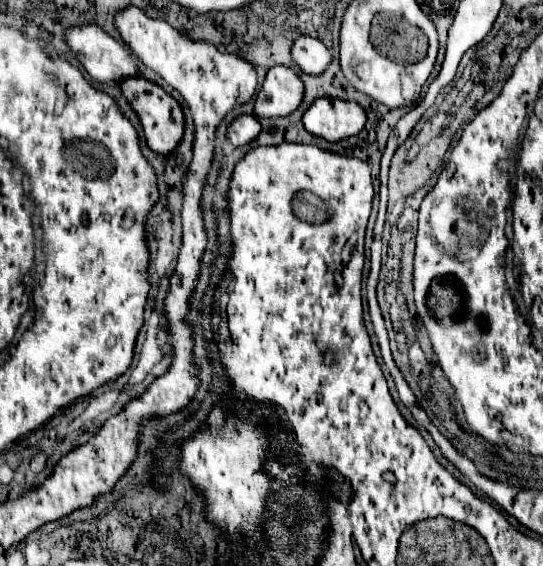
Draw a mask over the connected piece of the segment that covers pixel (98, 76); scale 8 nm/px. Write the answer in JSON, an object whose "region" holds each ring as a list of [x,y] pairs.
{"region":[[[96,24],[70,28],[70,30],[66,30],[66,38],[68,38],[72,52],[82,62],[82,66],[86,68],[86,72],[90,74],[92,80],[122,82],[124,78],[138,78],[140,76],[138,64],[136,64],[136,60],[132,60],[130,52],[118,40],[114,40],[110,34],[106,34],[102,28],[98,28]]]}

